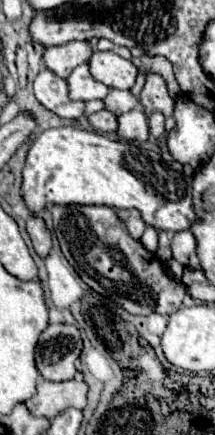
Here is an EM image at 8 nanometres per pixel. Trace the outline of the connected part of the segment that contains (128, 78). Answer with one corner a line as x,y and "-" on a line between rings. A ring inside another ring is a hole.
94,51
88,65
92,77
110,89
130,89
138,75
132,61
122,59
114,51

